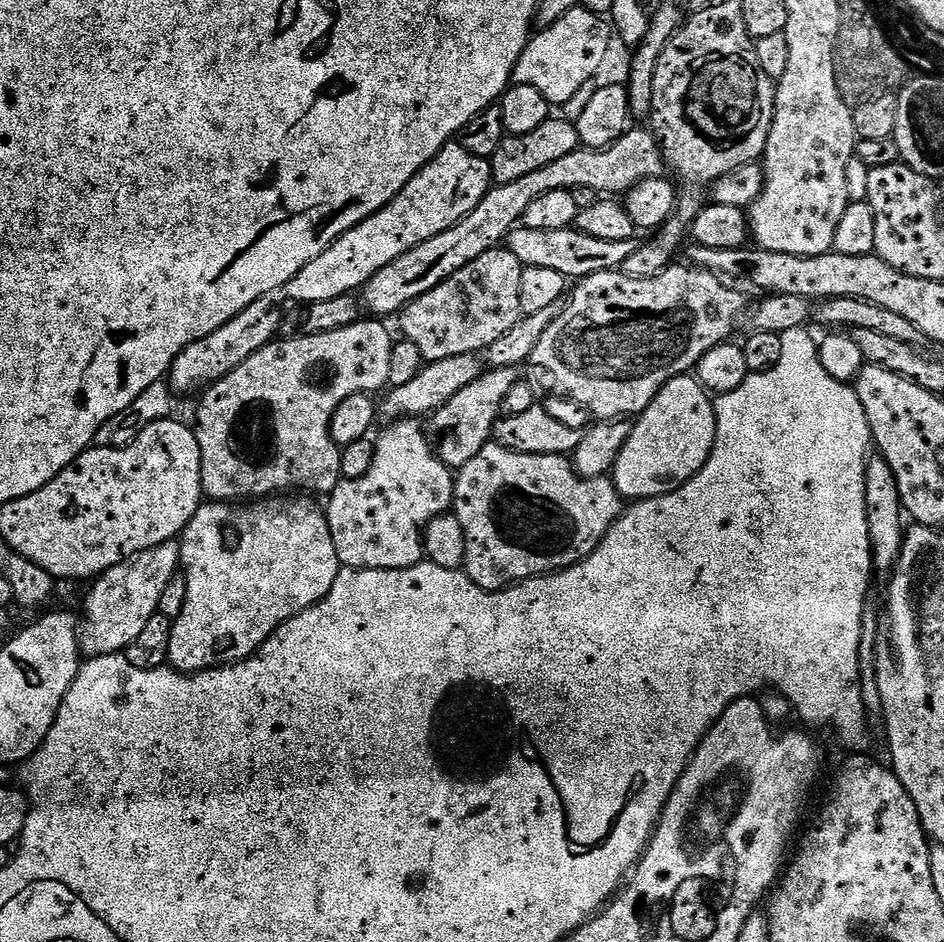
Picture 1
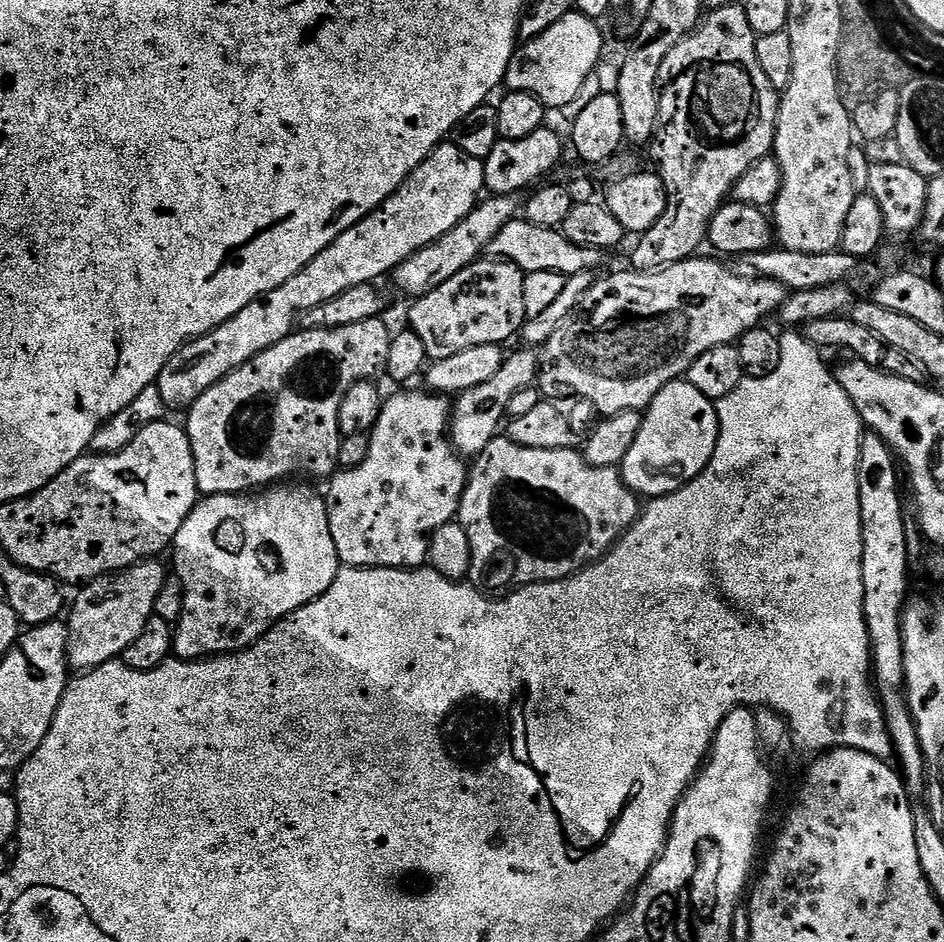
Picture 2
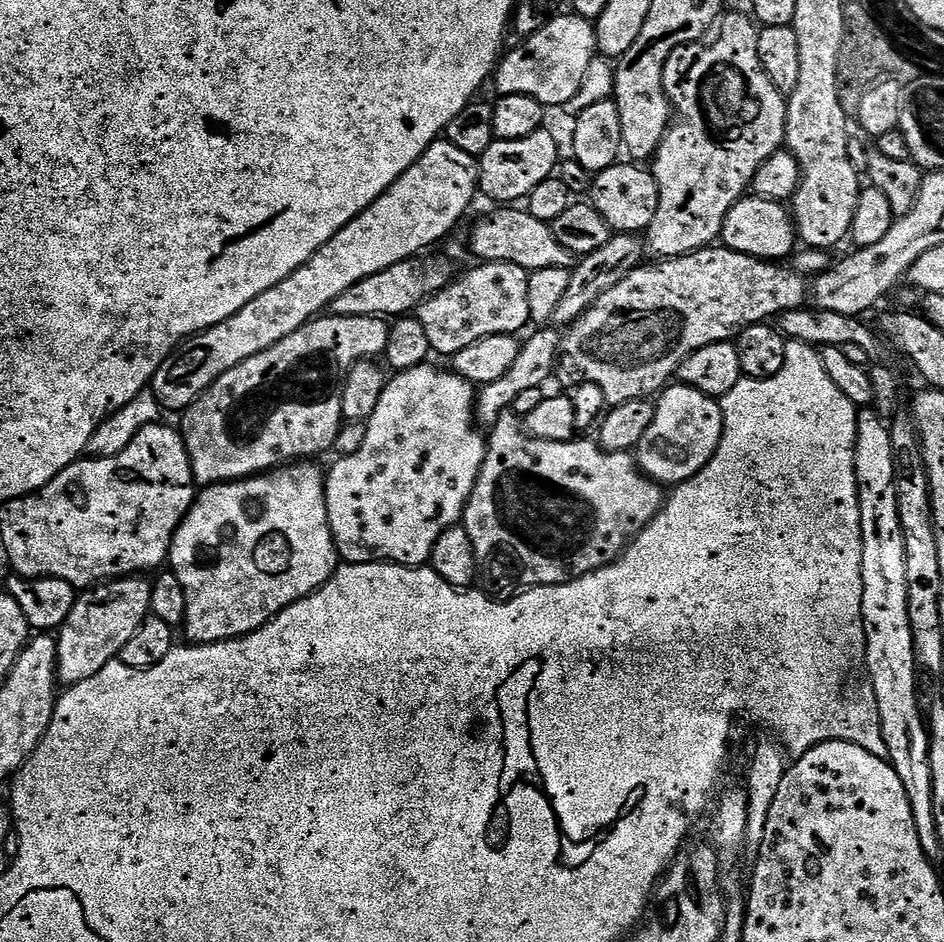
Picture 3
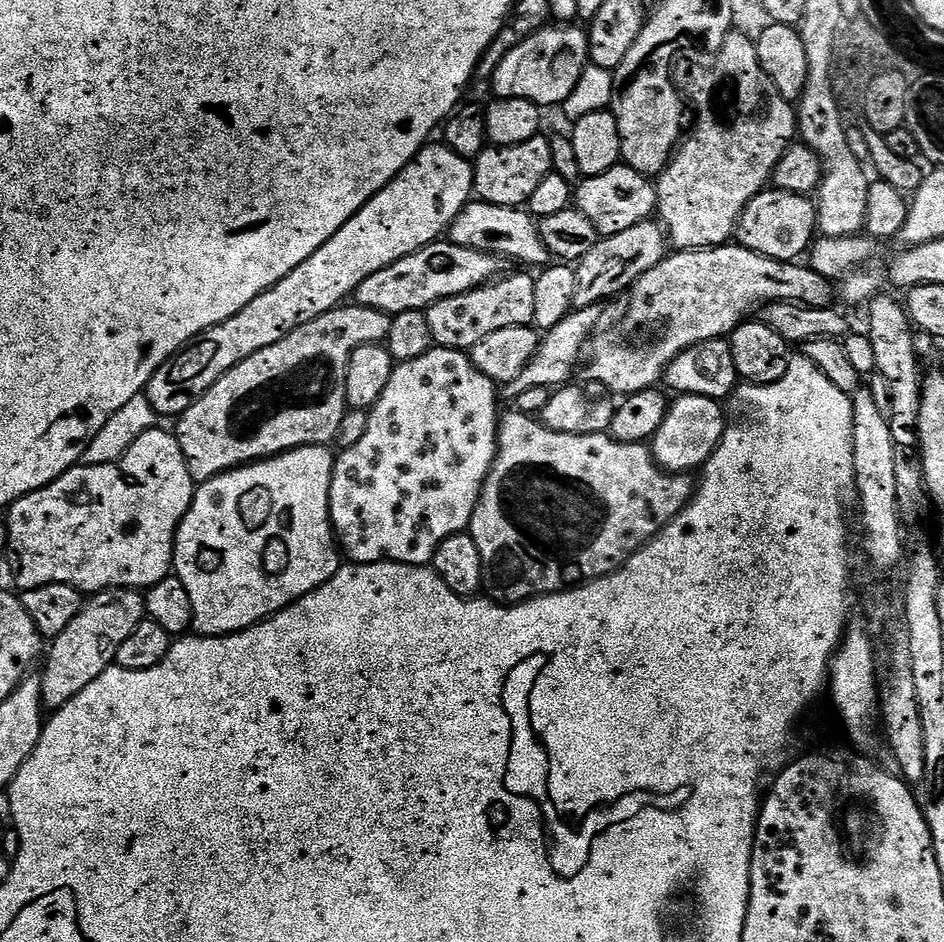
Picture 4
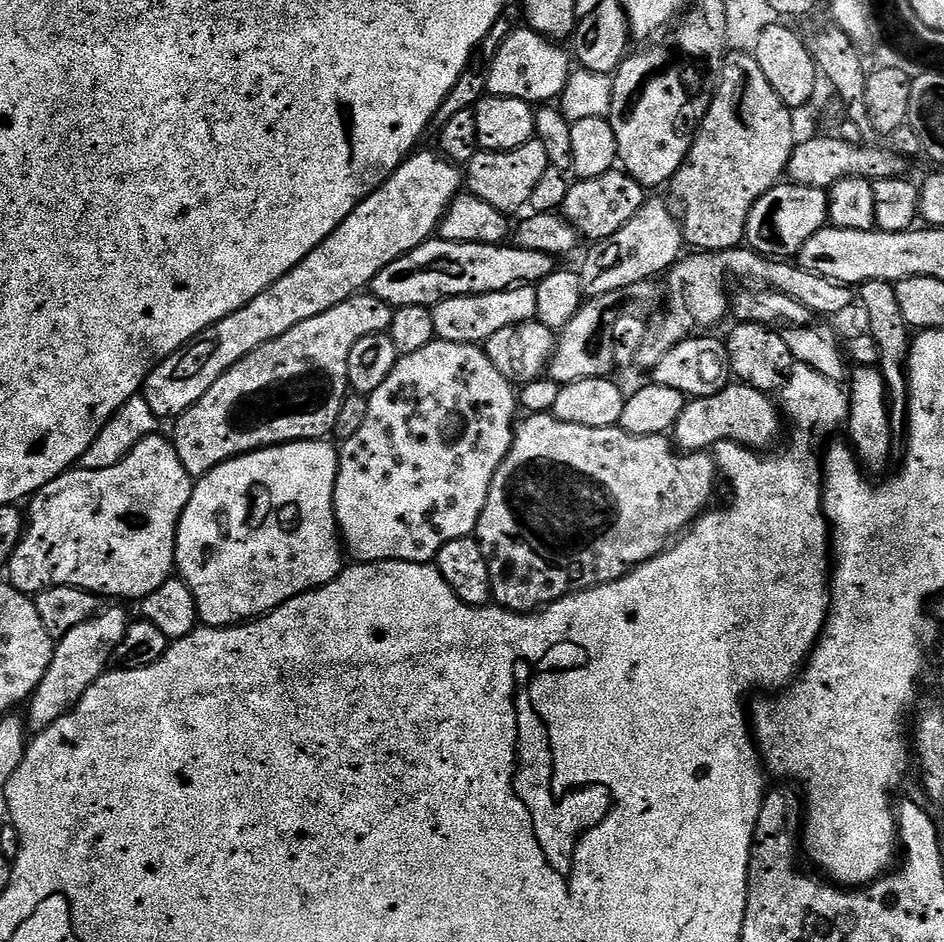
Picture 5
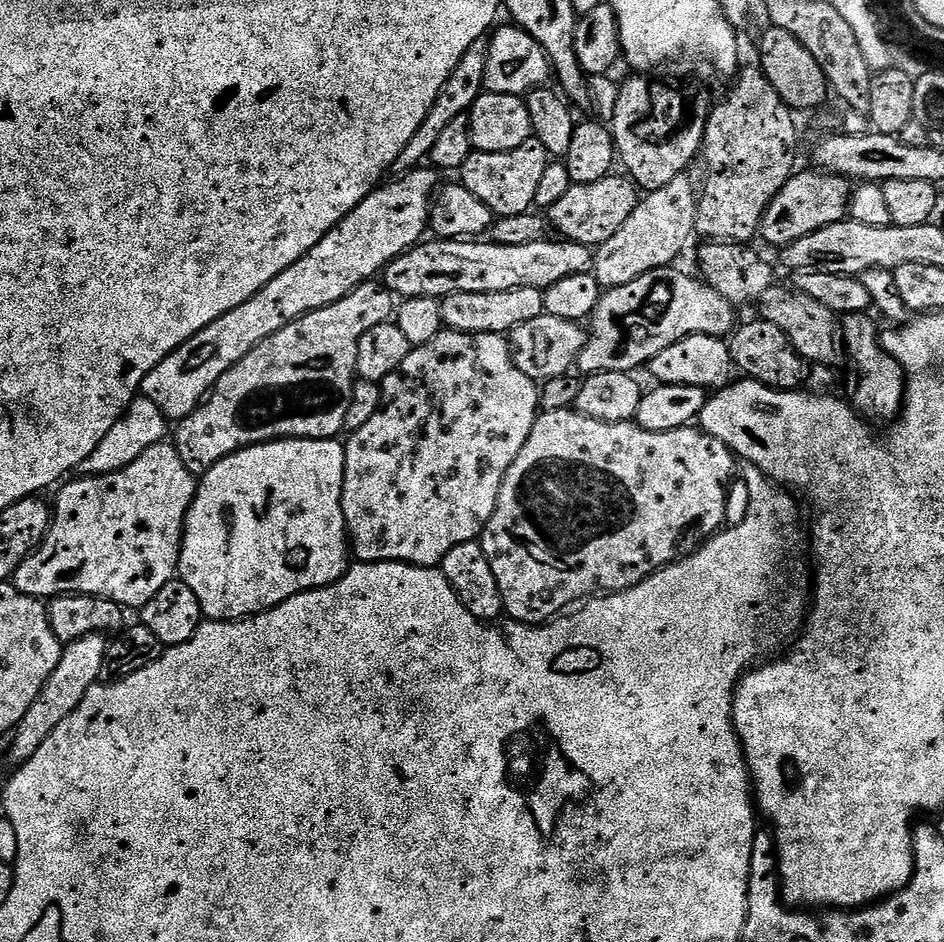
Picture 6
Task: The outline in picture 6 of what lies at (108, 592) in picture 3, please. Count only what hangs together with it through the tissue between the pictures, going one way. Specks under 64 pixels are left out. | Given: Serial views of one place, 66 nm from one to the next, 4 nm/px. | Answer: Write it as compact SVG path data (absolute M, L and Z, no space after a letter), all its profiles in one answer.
M103 635L78 638L78 642L67 645L64 654L58 664L58 670L54 670L42 686L34 706L26 712L26 718L11 733L13 765L19 766L34 758L38 754L38 748L58 730L58 726L74 709L86 698L86 690L90 690L98 683L100 671L104 665L104 659L108 656L109 641Z

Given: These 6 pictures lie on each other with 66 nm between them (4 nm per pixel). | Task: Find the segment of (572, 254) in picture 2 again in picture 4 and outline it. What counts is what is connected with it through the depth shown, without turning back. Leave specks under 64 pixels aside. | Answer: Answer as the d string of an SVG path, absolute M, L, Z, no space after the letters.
M479 198L473 199L460 211L458 218L454 218L446 236L451 243L458 246L466 246L470 250L479 252L489 252L505 261L518 260L522 263L519 265L522 266L532 266L528 264L544 266L550 260L546 242L542 242L540 237L539 223L534 219L532 213L523 207L494 206Z

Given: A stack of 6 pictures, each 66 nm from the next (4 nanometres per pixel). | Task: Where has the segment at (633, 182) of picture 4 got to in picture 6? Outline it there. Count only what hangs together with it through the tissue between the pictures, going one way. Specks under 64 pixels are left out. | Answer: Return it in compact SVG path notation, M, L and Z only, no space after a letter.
M613 174L598 182L573 184L559 202L554 202L554 206L547 209L546 219L555 231L556 228L560 231L557 233L563 239L572 240L576 244L599 246L610 242L610 238L622 230L626 218L634 214L637 199L638 189L631 179L624 174Z

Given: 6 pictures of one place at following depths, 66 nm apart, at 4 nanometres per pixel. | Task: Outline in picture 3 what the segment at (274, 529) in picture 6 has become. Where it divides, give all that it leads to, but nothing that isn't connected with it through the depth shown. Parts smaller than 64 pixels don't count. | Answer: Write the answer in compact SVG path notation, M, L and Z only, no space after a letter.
M292 462L271 472L258 476L249 476L247 480L234 480L231 484L213 484L205 487L192 501L192 508L184 516L183 522L172 539L170 553L170 568L175 572L178 582L182 582L186 594L186 618L182 631L188 635L187 639L194 644L213 644L223 640L236 640L240 636L249 636L266 622L273 620L286 606L306 598L311 592L316 592L324 583L336 573L338 567L338 553L336 543L330 530L326 498L324 497L325 473L320 472L316 462Z

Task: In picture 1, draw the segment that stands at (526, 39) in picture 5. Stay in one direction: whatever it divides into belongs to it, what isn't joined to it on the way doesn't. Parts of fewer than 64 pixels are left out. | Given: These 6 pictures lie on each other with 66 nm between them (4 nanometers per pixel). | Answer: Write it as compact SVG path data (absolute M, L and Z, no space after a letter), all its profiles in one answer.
M583 6L570 10L558 18L558 22L539 29L529 39L512 71L513 81L522 86L534 86L534 90L540 91L549 104L562 106L570 102L586 82L597 79L596 71L603 66L612 40L614 44L613 29L605 17L596 16Z

